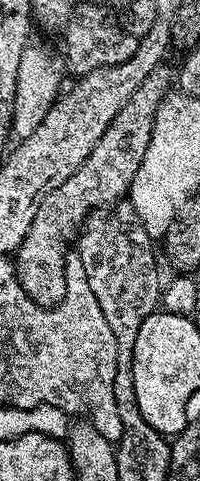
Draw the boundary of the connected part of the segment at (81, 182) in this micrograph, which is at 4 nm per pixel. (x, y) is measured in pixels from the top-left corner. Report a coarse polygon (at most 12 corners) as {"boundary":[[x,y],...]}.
{"boundary":[[166,64],[132,92],[79,170],[40,204],[16,251],[34,302],[64,296],[92,212],[129,195],[171,90]]}

